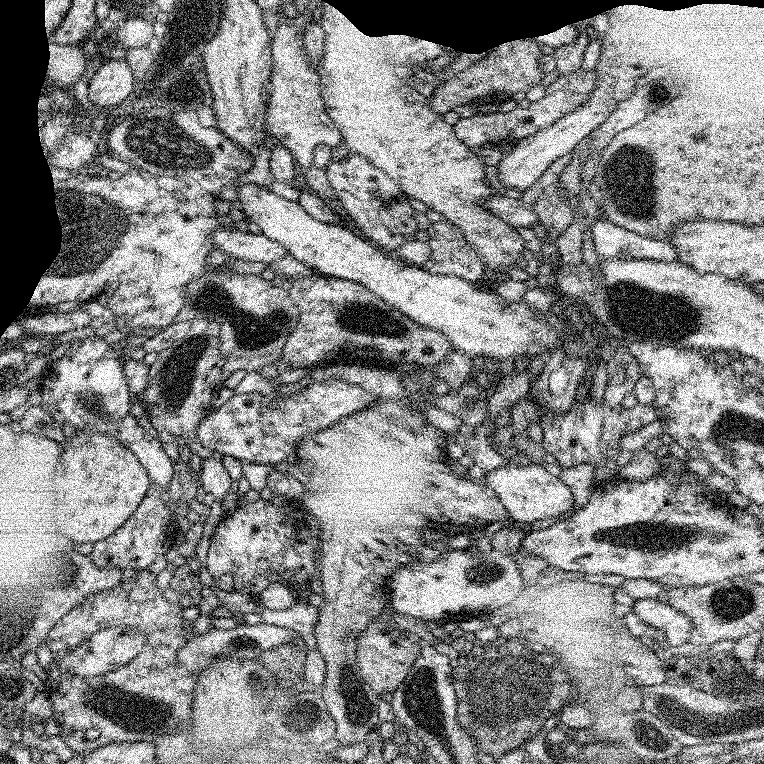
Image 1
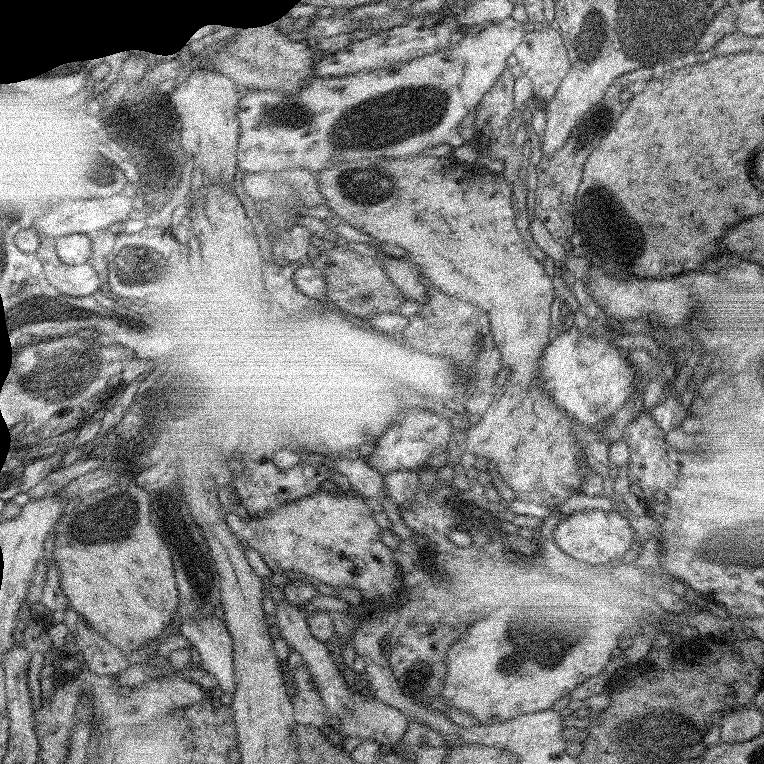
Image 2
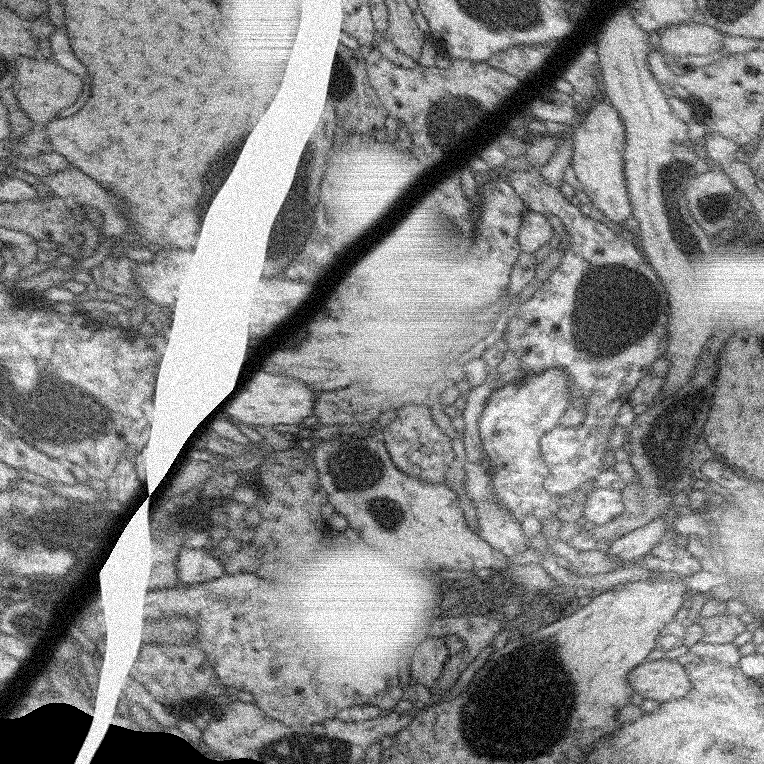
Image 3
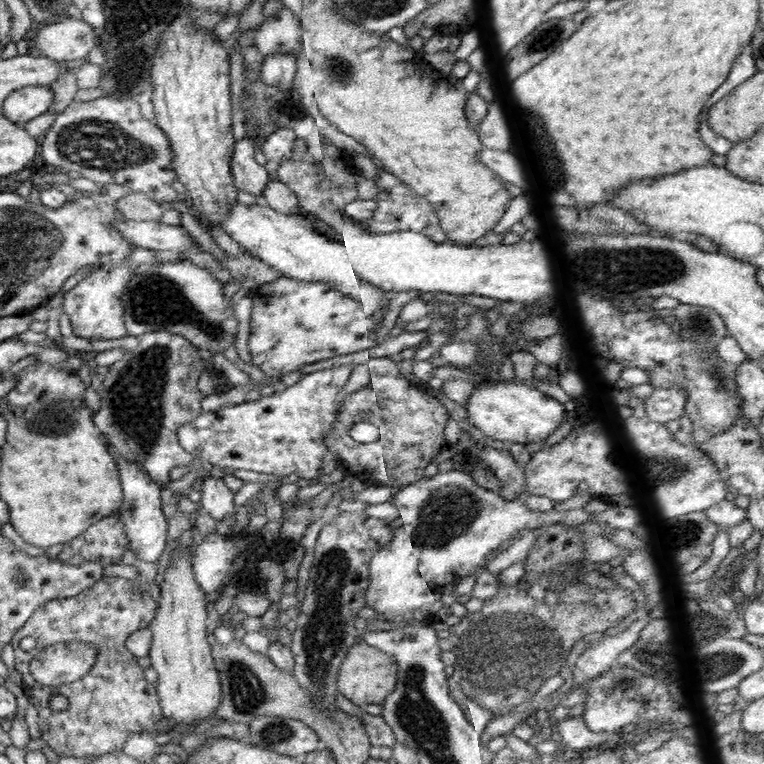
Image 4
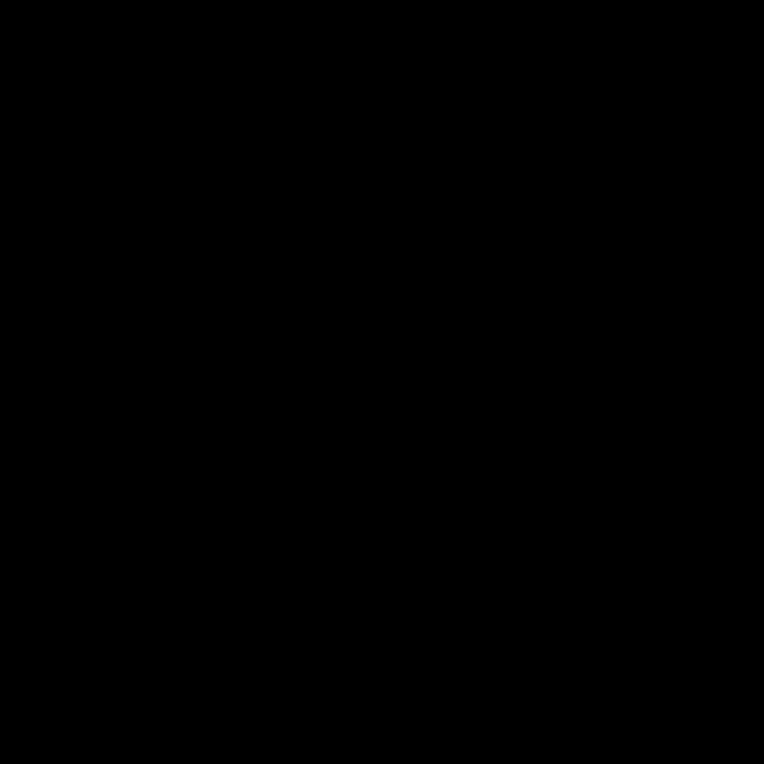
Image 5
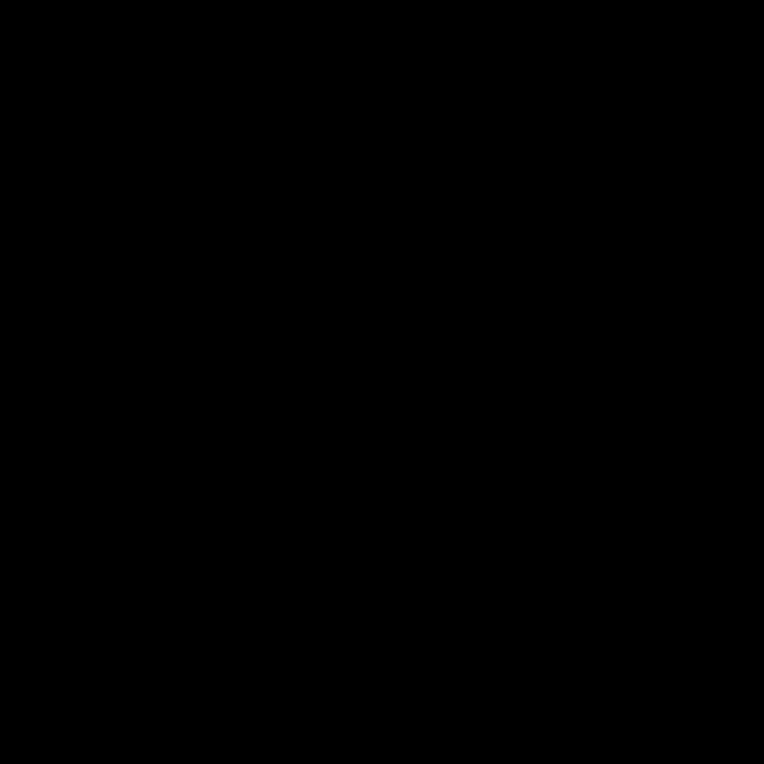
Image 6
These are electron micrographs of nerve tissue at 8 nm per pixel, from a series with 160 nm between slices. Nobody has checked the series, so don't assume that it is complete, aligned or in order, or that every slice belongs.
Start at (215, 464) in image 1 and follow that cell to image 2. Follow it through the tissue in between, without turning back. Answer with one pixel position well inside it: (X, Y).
(368, 719)

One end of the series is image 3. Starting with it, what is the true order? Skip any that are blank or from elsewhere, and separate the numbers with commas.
3, 2, 4, 1

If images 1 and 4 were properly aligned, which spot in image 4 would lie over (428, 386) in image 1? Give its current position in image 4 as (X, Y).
(390, 327)

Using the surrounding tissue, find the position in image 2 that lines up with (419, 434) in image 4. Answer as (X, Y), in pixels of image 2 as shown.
(499, 557)

